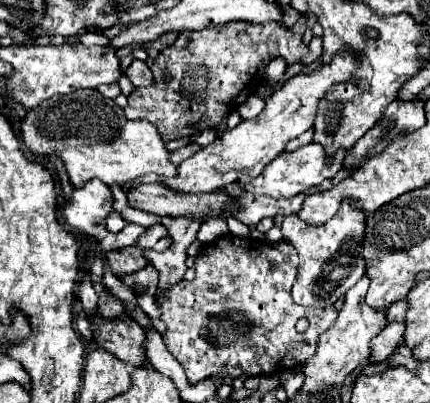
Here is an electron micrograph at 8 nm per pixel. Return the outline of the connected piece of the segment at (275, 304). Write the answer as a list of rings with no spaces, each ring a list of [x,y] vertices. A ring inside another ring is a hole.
[[[223,235],[207,245],[203,245],[195,263],[195,279],[181,281],[161,297],[157,297],[163,311],[161,321],[167,325],[163,341],[171,355],[181,363],[191,383],[207,379],[211,375],[219,377],[241,377],[241,375],[281,375],[285,369],[297,369],[305,365],[305,359],[313,357],[317,351],[319,335],[337,321],[335,307],[301,307],[293,303],[291,285],[297,277],[297,251],[291,243],[267,243],[253,237]],[[301,317],[309,319],[309,329],[297,333],[295,325]]]

